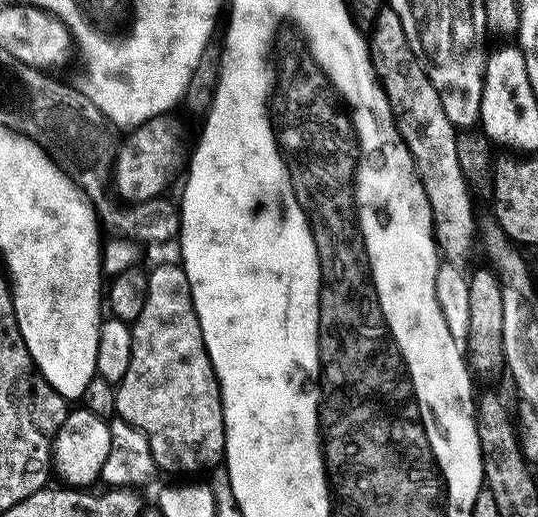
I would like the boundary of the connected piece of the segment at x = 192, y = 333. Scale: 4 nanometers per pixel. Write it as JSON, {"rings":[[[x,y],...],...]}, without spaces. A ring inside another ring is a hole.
{"rings":[[[180,264],[157,265],[147,273],[149,286],[147,287],[147,299],[143,303],[143,311],[132,322],[133,346],[131,347],[131,367],[127,367],[127,375],[116,386],[117,412],[116,416],[131,424],[141,433],[145,433],[149,440],[151,455],[158,470],[166,469],[169,473],[201,473],[204,469],[213,469],[222,464],[225,455],[225,424],[223,423],[223,407],[221,406],[221,388],[217,382],[217,376],[213,370],[211,359],[207,355],[207,347],[203,343],[203,331],[199,327],[199,319],[195,315],[195,307],[191,300],[191,287],[187,283],[187,275]]]}

